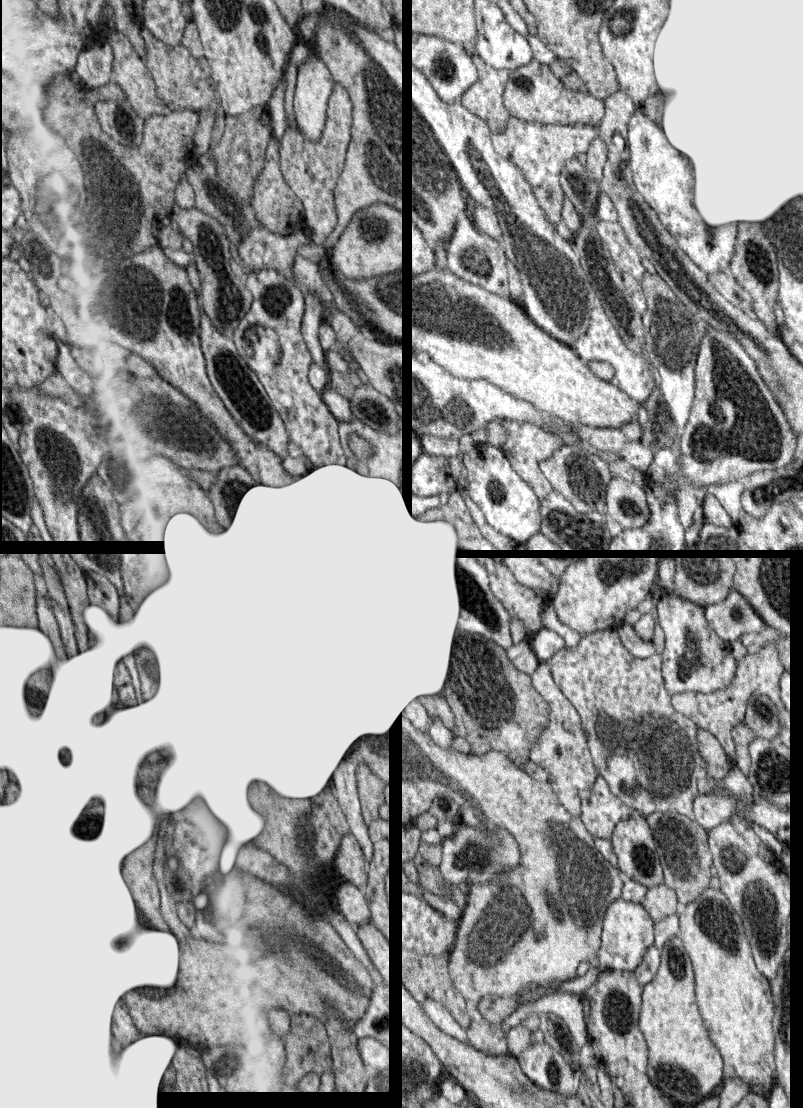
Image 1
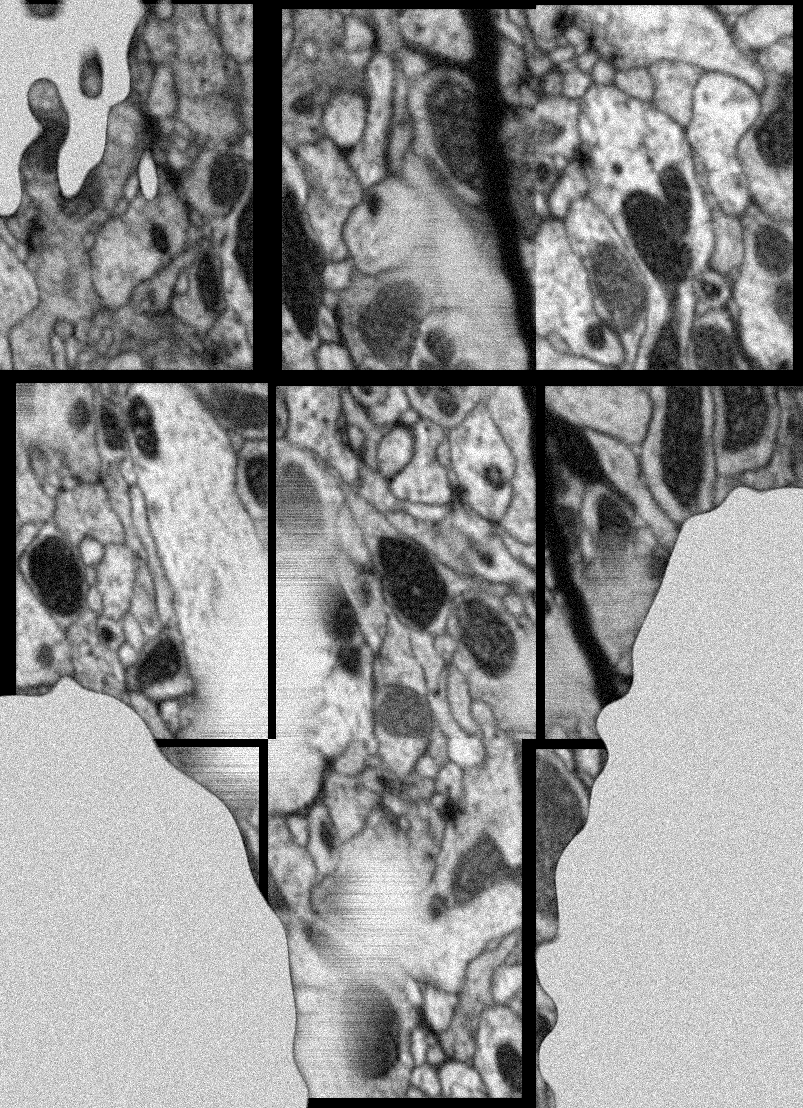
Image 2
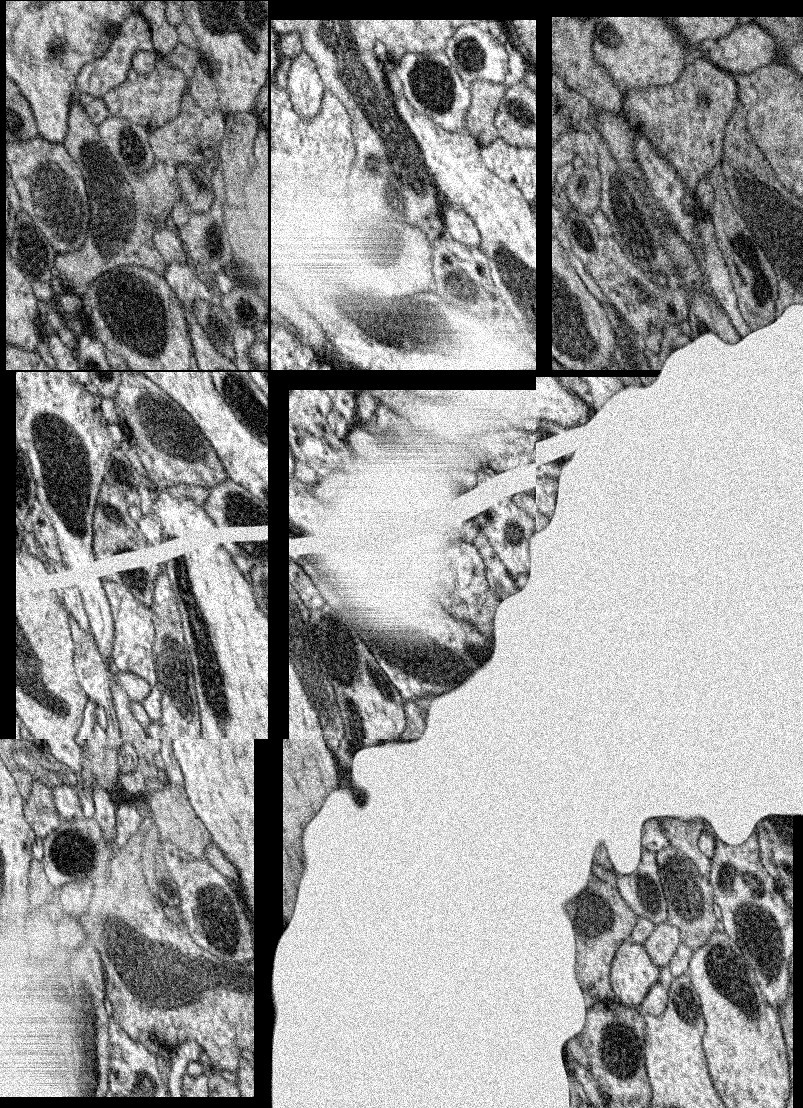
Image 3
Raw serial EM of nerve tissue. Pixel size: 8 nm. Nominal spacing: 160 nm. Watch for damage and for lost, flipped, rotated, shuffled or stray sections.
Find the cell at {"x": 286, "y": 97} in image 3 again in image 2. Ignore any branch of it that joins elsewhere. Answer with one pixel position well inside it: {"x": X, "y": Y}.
{"x": 367, "y": 158}

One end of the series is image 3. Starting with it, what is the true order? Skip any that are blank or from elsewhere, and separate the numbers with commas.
3, 1, 2

